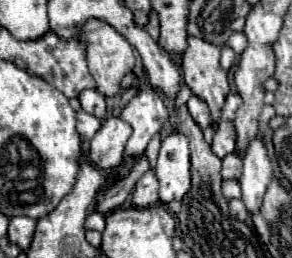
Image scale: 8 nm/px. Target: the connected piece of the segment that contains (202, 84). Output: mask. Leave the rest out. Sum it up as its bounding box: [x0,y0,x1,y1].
[180,36,230,122]

